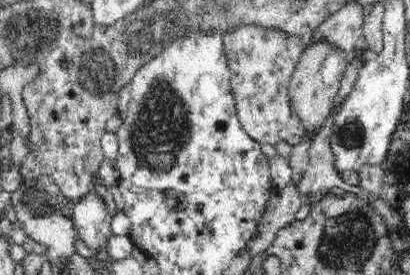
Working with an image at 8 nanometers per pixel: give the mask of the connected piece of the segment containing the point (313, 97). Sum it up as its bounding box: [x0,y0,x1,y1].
[287,37,348,138]

